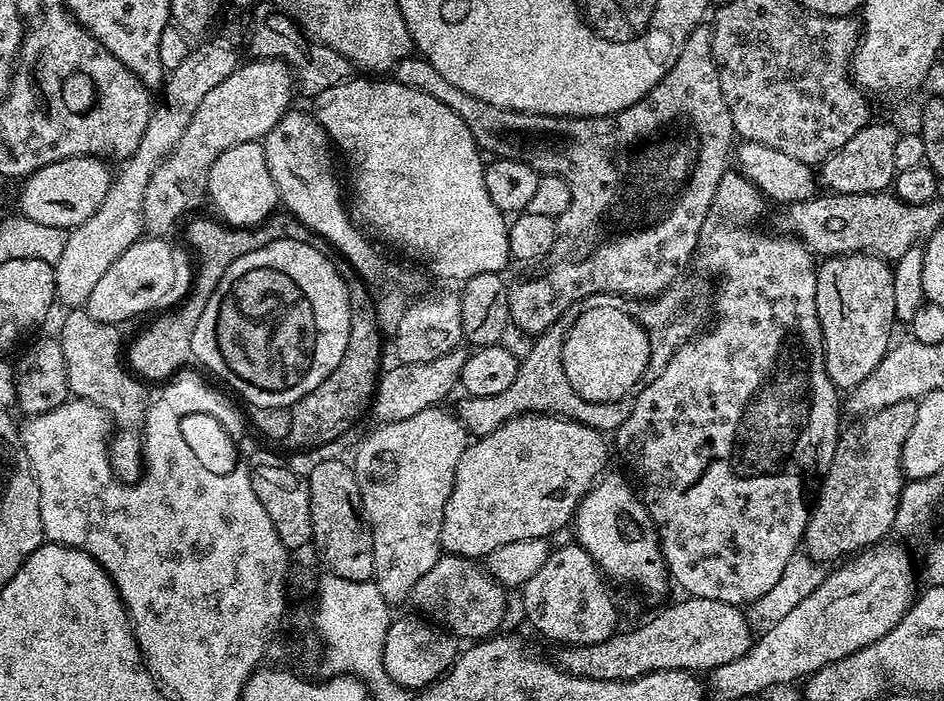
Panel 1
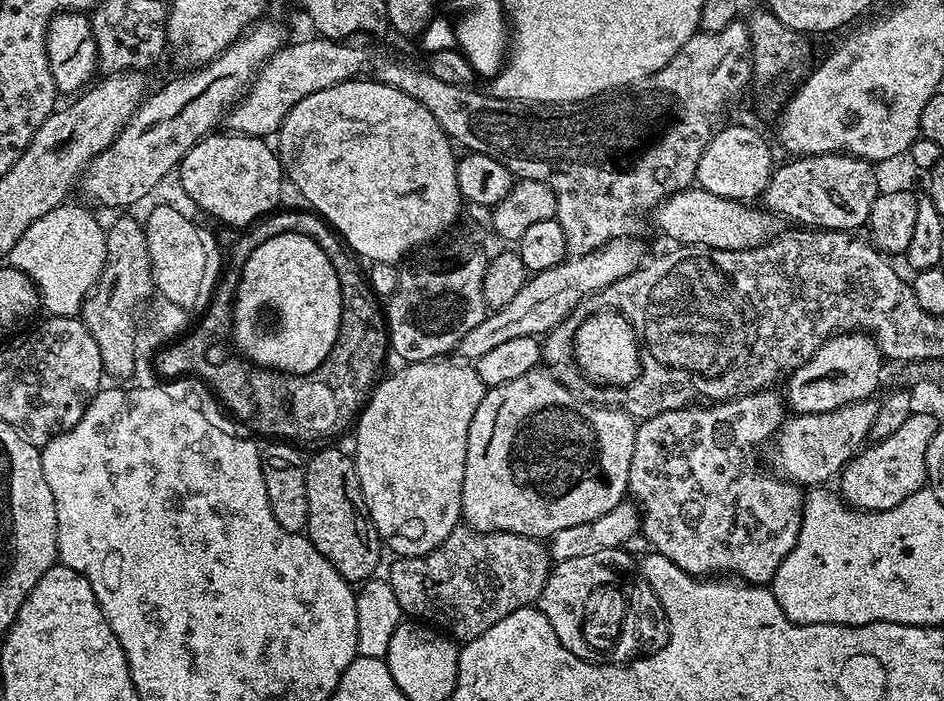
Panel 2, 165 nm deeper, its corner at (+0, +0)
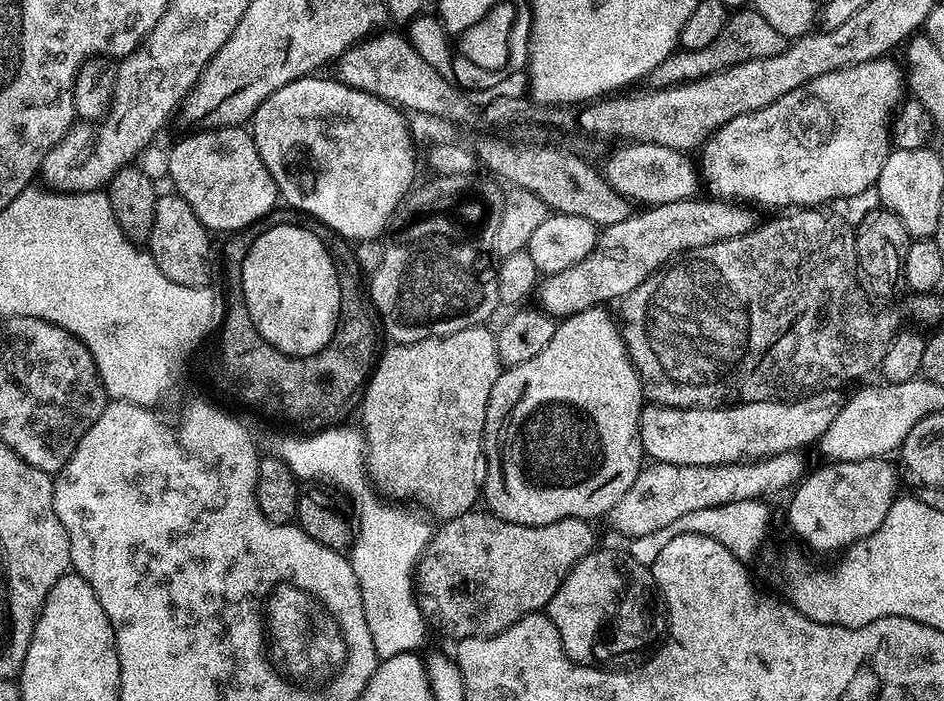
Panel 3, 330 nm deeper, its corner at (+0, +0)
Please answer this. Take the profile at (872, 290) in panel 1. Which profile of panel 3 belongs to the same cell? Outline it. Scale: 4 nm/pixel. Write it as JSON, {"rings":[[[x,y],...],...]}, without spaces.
{"rings":[[[816,390],[811,394],[801,395],[799,398],[791,400],[771,400],[770,402],[754,402],[749,399],[745,404],[737,402],[731,406],[723,408],[667,408],[661,404],[652,404],[645,406],[640,412],[640,437],[642,438],[642,446],[644,447],[645,457],[651,458],[658,464],[681,464],[682,466],[714,466],[715,464],[739,464],[741,462],[751,462],[753,460],[762,460],[766,456],[777,456],[783,452],[794,452],[804,450],[807,444],[815,445],[820,437],[826,434],[826,430],[830,430],[830,422],[834,422],[834,418],[838,418],[838,414],[844,406],[846,399],[845,393],[840,392],[824,392],[828,390]]]}

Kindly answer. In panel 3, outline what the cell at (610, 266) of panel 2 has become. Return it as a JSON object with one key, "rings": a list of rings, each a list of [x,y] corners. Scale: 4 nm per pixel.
{"rings":[[[693,198],[648,206],[640,210],[644,212],[637,211],[622,222],[607,225],[597,235],[594,250],[590,250],[590,254],[586,254],[586,258],[582,258],[582,262],[574,262],[574,266],[570,266],[570,270],[562,270],[553,276],[543,277],[538,288],[541,304],[539,307],[553,318],[563,318],[578,314],[587,308],[611,305],[611,300],[613,302],[623,300],[638,286],[642,286],[642,282],[646,282],[646,278],[653,276],[654,273],[660,271],[661,268],[677,259],[681,254],[702,246],[710,246],[719,240],[738,238],[757,227],[758,219],[756,220],[755,214],[748,209],[751,207],[747,203],[733,202],[728,198],[700,199]]]}

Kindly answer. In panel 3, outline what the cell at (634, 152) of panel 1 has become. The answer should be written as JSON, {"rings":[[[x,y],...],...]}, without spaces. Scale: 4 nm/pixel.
{"rings":[[[745,6],[729,15],[726,26],[722,26],[722,34],[718,34],[710,46],[702,46],[702,50],[672,52],[666,62],[662,62],[652,72],[651,87],[666,88],[689,80],[701,80],[704,76],[721,72],[730,66],[738,66],[742,62],[750,62],[754,58],[770,58],[774,54],[782,54],[785,47],[786,37],[778,34],[778,30],[774,30],[774,26],[770,26],[770,22],[766,22],[766,18],[762,18],[762,14],[755,8]]]}

